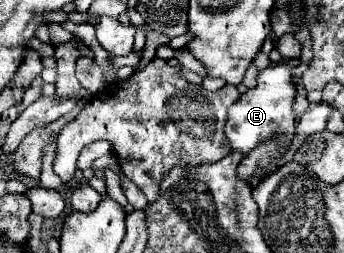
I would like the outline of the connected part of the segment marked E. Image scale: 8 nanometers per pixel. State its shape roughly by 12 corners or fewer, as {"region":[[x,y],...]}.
{"region":[[267,66],[257,88],[229,108],[225,138],[247,156],[261,142],[295,136],[293,72]]}

